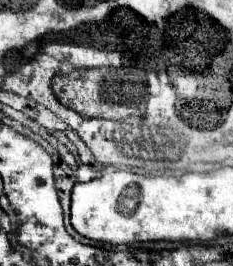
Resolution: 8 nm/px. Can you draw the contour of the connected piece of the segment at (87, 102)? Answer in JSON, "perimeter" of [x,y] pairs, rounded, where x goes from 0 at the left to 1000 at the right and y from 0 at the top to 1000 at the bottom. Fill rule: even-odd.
{"perimeter":[[[421,256],[421,263],[309,263],[292,278],[240,278],[215,316],[249,383],[361,444],[472,444],[472,451],[532,451],[549,436],[609,436],[627,421],[635,376],[635,323],[627,323],[627,271],[592,256]]]}

